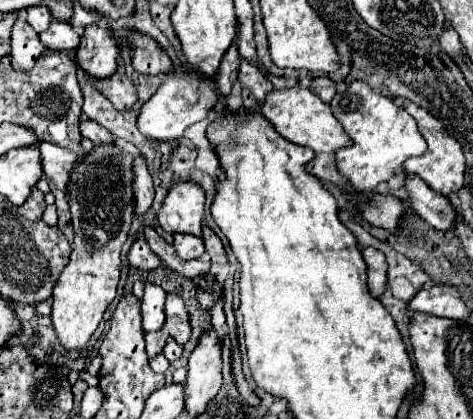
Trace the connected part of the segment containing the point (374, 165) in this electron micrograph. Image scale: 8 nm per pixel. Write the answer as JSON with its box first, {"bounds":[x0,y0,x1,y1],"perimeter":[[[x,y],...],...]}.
{"bounds":[330,82,426,192],"perimeter":[[[354,82],[340,90],[330,102],[334,118],[342,124],[344,132],[352,140],[352,146],[336,150],[336,170],[348,180],[348,188],[356,192],[370,192],[380,182],[394,176],[394,170],[402,166],[404,158],[420,156],[426,150],[426,142],[420,136],[414,118],[402,110],[392,98],[376,94],[368,84]]]}

